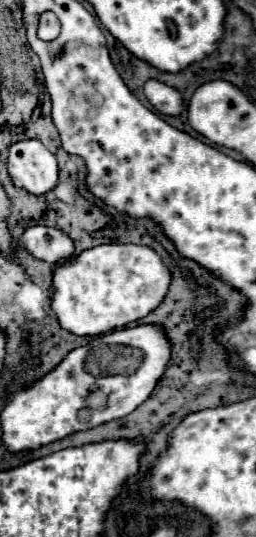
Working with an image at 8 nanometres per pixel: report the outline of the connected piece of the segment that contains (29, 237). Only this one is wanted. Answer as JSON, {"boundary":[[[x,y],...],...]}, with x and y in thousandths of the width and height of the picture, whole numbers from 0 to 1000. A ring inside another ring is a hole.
{"boundary":[[[117,423],[86,438],[94,464],[141,482],[227,490],[289,479],[289,449],[242,430],[211,423]]]}

